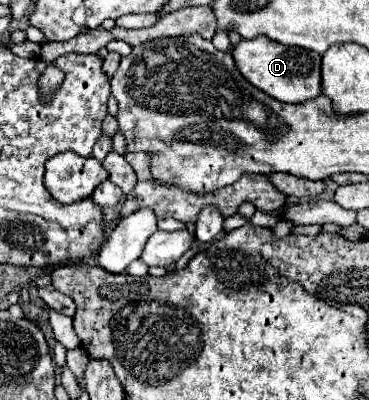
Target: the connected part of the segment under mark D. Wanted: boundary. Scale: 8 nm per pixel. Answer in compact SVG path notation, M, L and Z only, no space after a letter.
M259 36L253 40L241 40L231 54L235 58L239 72L255 88L263 90L279 102L301 104L321 94L321 56L317 52L295 46L281 46L265 36Z

